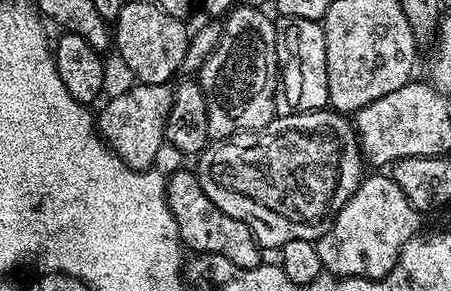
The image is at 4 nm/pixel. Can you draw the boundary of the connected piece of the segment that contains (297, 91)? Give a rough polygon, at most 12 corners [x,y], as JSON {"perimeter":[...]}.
{"perimeter":[[277,21],[280,103],[330,103],[324,30]]}

